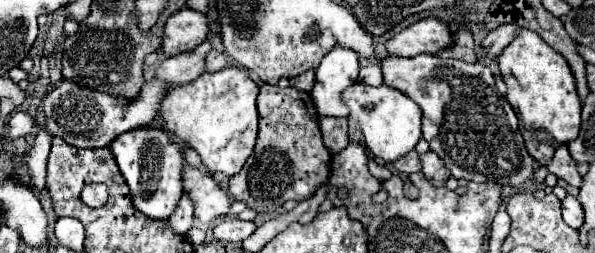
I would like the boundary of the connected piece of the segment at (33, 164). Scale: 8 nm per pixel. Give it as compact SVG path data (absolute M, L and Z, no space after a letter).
M39 126L39 134L35 138L33 148L27 156L17 158L17 174L21 176L19 182L25 186L43 188L45 186L45 170L47 170L47 156L51 148L51 134L47 132L47 126Z

